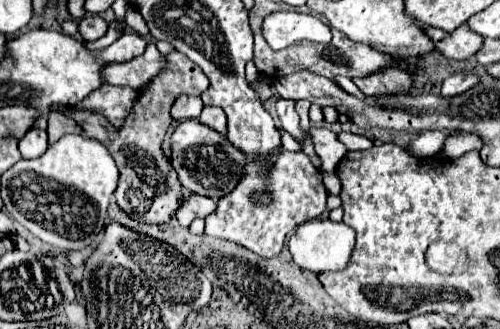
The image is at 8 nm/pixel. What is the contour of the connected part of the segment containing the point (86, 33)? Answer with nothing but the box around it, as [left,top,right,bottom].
[80,16,108,40]

